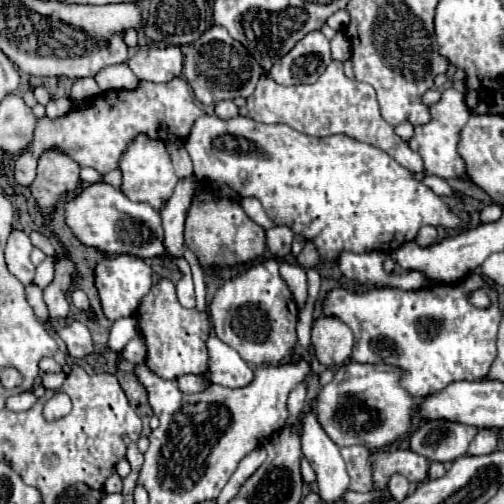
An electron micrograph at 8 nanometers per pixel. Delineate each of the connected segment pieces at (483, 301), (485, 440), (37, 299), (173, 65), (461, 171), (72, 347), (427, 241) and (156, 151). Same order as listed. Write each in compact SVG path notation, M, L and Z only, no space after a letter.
M475 289L475 293L469 293L469 301L479 309L487 309L487 305L491 305L491 297L487 289Z
M479 429L479 433L475 435L475 439L467 449L467 455L493 453L497 449L497 443L499 443L499 433L495 429Z
M27 285L27 287L25 287L25 295L27 295L27 301L29 301L29 305L33 307L37 319L39 319L39 321L47 319L49 313L47 313L47 307L45 307L45 303L43 303L43 291L41 291L37 285Z
M177 45L169 47L151 47L139 49L127 65L141 81L151 83L167 83L181 75L183 67L183 53Z
M453 87L445 89L443 91L443 97L439 103L435 103L431 107L431 113L433 113L433 119L431 123L427 125L421 125L421 127L415 127L415 135L409 139L409 147L413 151L417 151L421 157L423 157L423 163L425 163L425 169L427 173L433 173L437 177L443 177L443 179L449 179L449 177L461 177L461 179L469 179L467 173L465 173L465 165L461 161L461 157L457 155L457 141L459 141L459 133L463 129L463 125L467 123L471 111L465 103L465 95L455 91Z
M47 319L47 321L43 321L43 323L45 323L45 329L55 331L55 333L63 339L63 343L67 345L67 351L71 353L71 357L81 359L81 357L93 353L93 341L91 341L89 329L87 329L83 323L73 321L73 323L69 323L69 325L61 325L59 329L53 327L51 319Z
M431 225L421 227L421 231L419 231L419 233L417 233L417 237L415 237L415 241L417 241L421 247L433 245L433 243L435 243L435 239L437 239L437 229L435 229L435 227L431 227Z
M139 133L131 145L125 149L123 157L119 159L119 171L123 175L123 183L121 183L121 191L127 199L131 201L143 201L149 203L155 211L161 211L163 205L167 205L167 201L171 199L171 193L175 191L177 185L177 175L175 169L171 165L169 153L165 149L165 143L161 139L153 139L147 137L145 133Z

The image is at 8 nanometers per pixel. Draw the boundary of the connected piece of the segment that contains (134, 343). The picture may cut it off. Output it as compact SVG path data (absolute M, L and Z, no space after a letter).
M141 333L135 335L135 337L125 345L123 357L125 357L127 361L131 361L133 365L139 365L139 363L143 363L143 361L147 359L147 341L145 341L145 337L143 337Z

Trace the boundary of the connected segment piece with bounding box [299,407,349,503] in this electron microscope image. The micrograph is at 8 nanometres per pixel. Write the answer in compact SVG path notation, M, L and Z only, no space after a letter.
M313 407L303 415L299 437L303 457L311 463L313 471L317 473L321 499L327 503L339 501L349 485L349 475L345 471L345 461L339 453L339 447L319 425Z

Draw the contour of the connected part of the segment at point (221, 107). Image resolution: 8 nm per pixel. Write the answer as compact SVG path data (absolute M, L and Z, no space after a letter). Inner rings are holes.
M221 101L215 105L215 115L221 119L233 119L239 115L239 109L233 101Z

